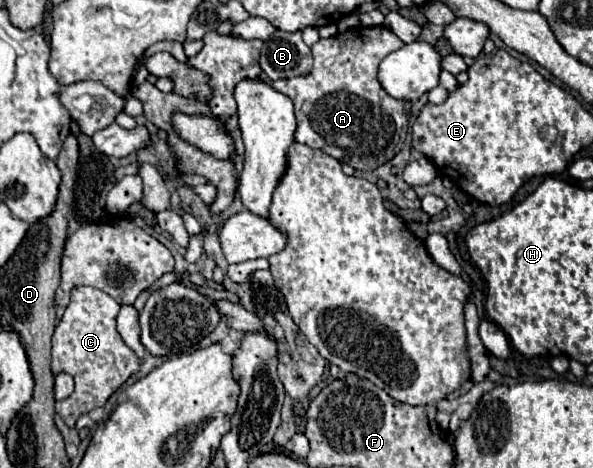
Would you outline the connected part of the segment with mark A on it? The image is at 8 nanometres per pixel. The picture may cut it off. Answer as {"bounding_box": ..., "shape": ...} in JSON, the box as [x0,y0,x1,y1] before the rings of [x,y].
{"bounding_box":[268,25,410,171],"shape":[[[380,25],[380,27],[356,27],[350,31],[338,33],[336,37],[320,39],[318,43],[314,43],[312,45],[314,65],[312,65],[308,75],[280,79],[280,81],[268,81],[276,91],[288,95],[294,101],[294,113],[298,119],[294,139],[298,143],[312,147],[312,149],[320,149],[338,161],[346,161],[354,169],[372,171],[372,169],[384,165],[388,159],[392,159],[400,151],[400,147],[406,139],[410,103],[390,97],[382,89],[382,85],[378,83],[376,73],[378,73],[380,61],[388,53],[400,49],[402,45],[404,43],[384,25]]]}

